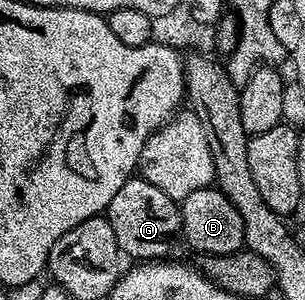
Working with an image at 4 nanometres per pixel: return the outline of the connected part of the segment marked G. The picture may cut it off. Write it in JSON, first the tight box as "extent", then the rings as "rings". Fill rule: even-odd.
{"extent":[105,176,182,260],"rings":[[[133,176],[113,200],[109,200],[105,216],[113,224],[113,233],[117,235],[117,244],[124,255],[131,260],[163,260],[168,257],[171,245],[181,234],[182,216],[180,203],[174,198],[165,196],[161,188],[153,188],[144,178]]]}

